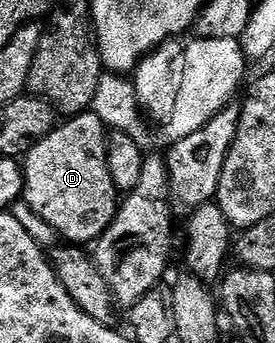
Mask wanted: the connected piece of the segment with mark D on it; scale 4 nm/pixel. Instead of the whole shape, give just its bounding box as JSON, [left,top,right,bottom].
[23,111,119,247]

